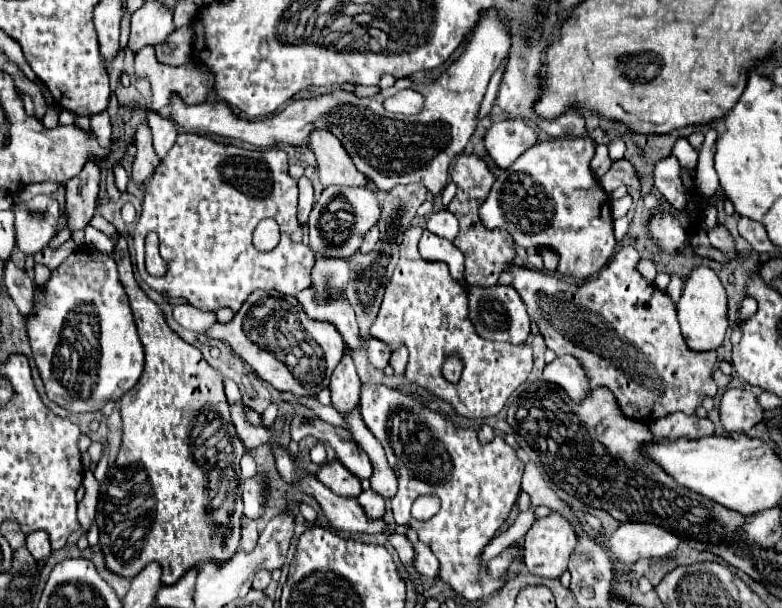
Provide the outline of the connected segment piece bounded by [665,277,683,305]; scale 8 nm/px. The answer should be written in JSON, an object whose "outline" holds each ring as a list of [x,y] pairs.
{"outline":[[[673,277],[670,280],[670,283],[667,287],[667,295],[671,295],[671,301],[677,305],[677,301],[679,301],[679,297],[681,297],[681,291],[683,291],[683,281],[681,279],[677,279],[677,277]]]}

